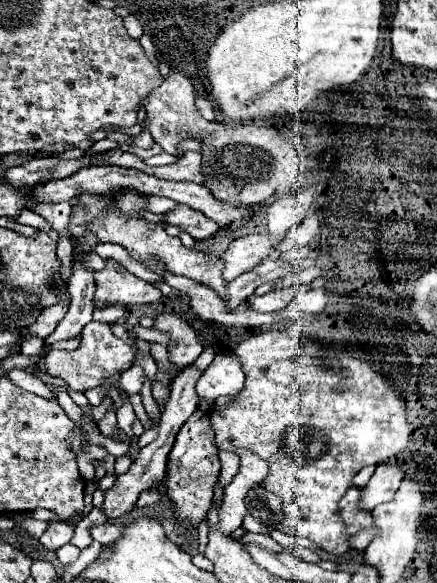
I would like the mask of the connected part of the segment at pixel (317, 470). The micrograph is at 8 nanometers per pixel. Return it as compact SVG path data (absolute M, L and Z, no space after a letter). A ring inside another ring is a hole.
M264 331L264 333L254 333L250 335L246 341L242 341L238 347L236 347L236 355L238 359L242 361L242 369L246 373L246 385L244 389L238 393L238 401L234 401L230 407L222 409L222 411L212 411L210 413L210 419L212 419L212 429L216 433L216 445L220 449L226 449L226 451L236 451L238 447L248 447L252 449L254 453L258 453L264 461L268 461L270 465L270 473L268 477L262 481L264 487L272 493L276 493L280 499L282 499L282 511L286 515L286 525L280 529L288 535L300 535L300 537L308 537L310 541L314 541L320 549L324 549L326 553L332 553L332 555L344 555L348 549L350 549L350 543L348 543L348 525L344 523L344 519L340 519L340 511L338 511L338 503L340 499L344 497L346 489L352 485L352 479L354 475L366 467L366 465L378 465L378 463L384 463L388 461L390 457L398 455L406 445L408 445L408 439L402 439L404 433L398 431L398 429L408 429L408 419L406 419L406 409L404 409L404 401L396 395L392 390L389 383L380 379L383 376L370 369L364 361L360 359L354 359L350 355L328 355L324 351L320 351L320 347L316 343L312 343L310 335L308 333L302 333L302 331Z

